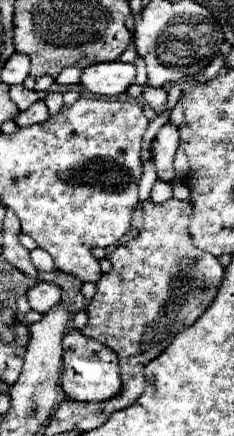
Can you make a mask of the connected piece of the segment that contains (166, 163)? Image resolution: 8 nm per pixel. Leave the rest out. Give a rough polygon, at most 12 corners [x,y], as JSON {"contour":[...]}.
{"contour":[[167,122],[151,146],[157,176],[163,182],[175,178],[173,156],[179,132]]}

